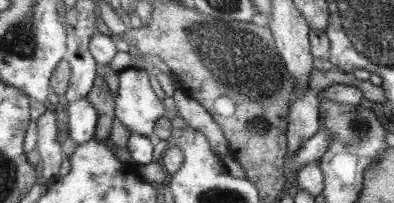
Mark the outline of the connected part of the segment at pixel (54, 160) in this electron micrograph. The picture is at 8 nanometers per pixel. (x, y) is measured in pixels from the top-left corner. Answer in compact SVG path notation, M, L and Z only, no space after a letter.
M48 107L46 112L38 118L37 126L36 150L41 156L41 176L49 180L54 174L58 174L64 158L62 146L58 141L58 127L56 127L56 118L52 108Z

